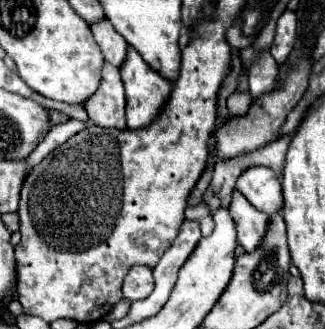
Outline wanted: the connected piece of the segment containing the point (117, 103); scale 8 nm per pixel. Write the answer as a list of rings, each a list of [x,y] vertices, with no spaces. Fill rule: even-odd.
[[[104,63],[102,65],[102,81],[94,95],[90,95],[84,103],[90,119],[100,127],[126,127],[124,119],[124,87],[120,79],[120,71]]]

